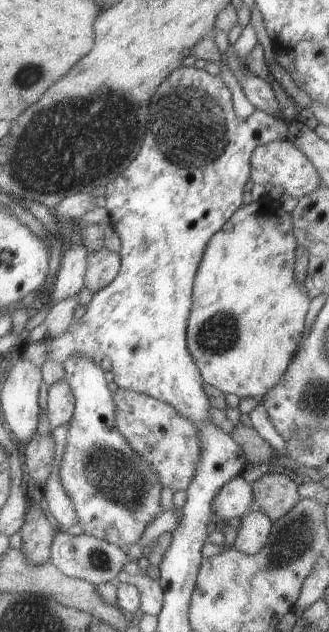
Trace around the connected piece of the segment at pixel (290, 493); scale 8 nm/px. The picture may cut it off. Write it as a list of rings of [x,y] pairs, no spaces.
[[[266,473],[251,484],[254,501],[273,522],[293,509],[301,498],[298,492],[299,479],[285,473]]]

